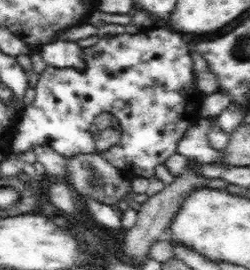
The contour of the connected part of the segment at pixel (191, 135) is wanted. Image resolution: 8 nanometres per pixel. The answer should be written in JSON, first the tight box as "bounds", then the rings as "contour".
{"bounds":[177,117,224,163],"contour":[[[199,117],[199,120],[185,131],[183,138],[178,141],[177,153],[186,156],[195,163],[215,163],[223,160],[224,152],[215,150],[209,145],[210,121]]]}

